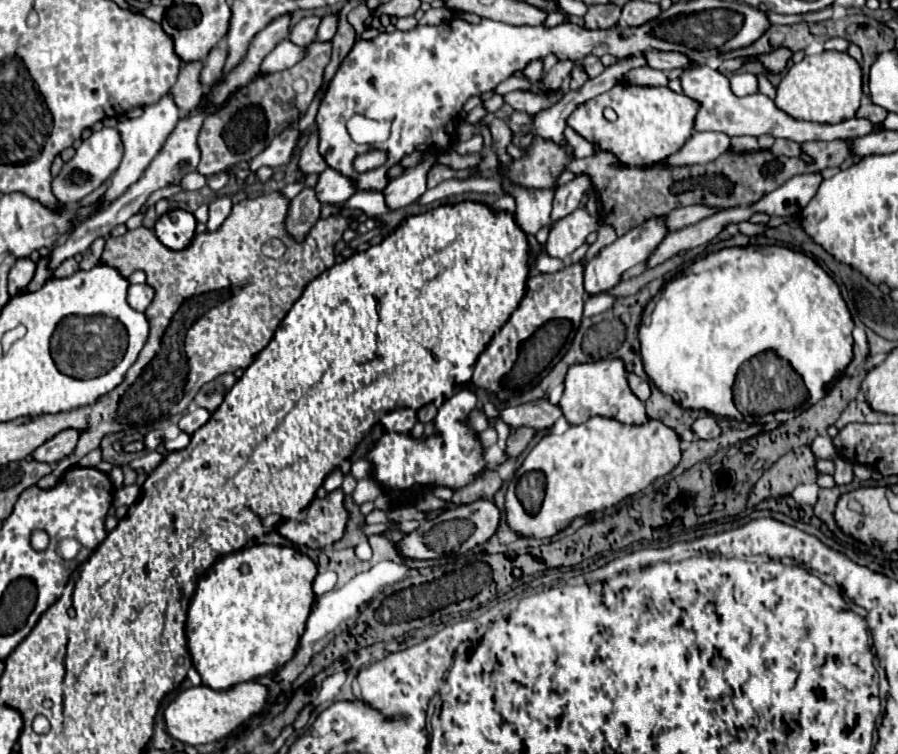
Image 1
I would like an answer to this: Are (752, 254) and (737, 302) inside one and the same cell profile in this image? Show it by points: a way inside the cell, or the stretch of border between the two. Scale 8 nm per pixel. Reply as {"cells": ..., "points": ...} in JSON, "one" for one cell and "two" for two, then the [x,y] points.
{"cells":"one","points":[[741,278]]}

